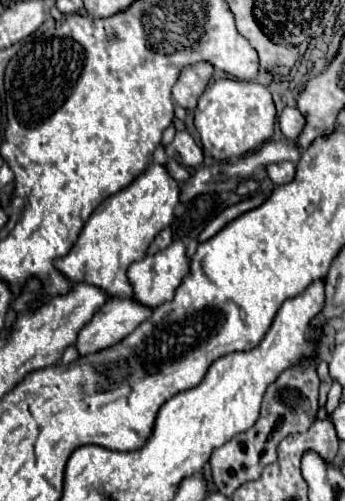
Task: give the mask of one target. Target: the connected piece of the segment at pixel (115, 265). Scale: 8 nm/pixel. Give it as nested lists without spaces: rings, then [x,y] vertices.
[[[149,165],[129,187],[107,197],[85,223],[77,243],[65,255],[55,259],[55,269],[73,283],[99,287],[109,299],[129,297],[133,291],[127,283],[127,267],[145,257],[153,237],[173,221],[173,209],[179,203],[179,183],[169,177],[163,165]]]

